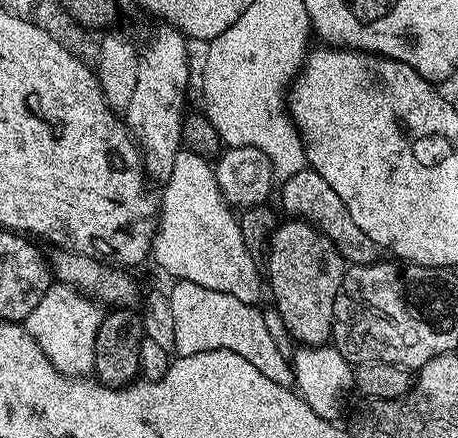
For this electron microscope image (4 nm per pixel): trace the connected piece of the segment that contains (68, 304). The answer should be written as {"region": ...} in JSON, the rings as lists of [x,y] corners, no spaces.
{"region":[[[55,282],[23,323],[31,338],[39,342],[43,354],[47,354],[58,370],[67,376],[85,376],[93,372],[95,334],[99,334],[102,315],[103,308],[98,301],[69,284]]]}

